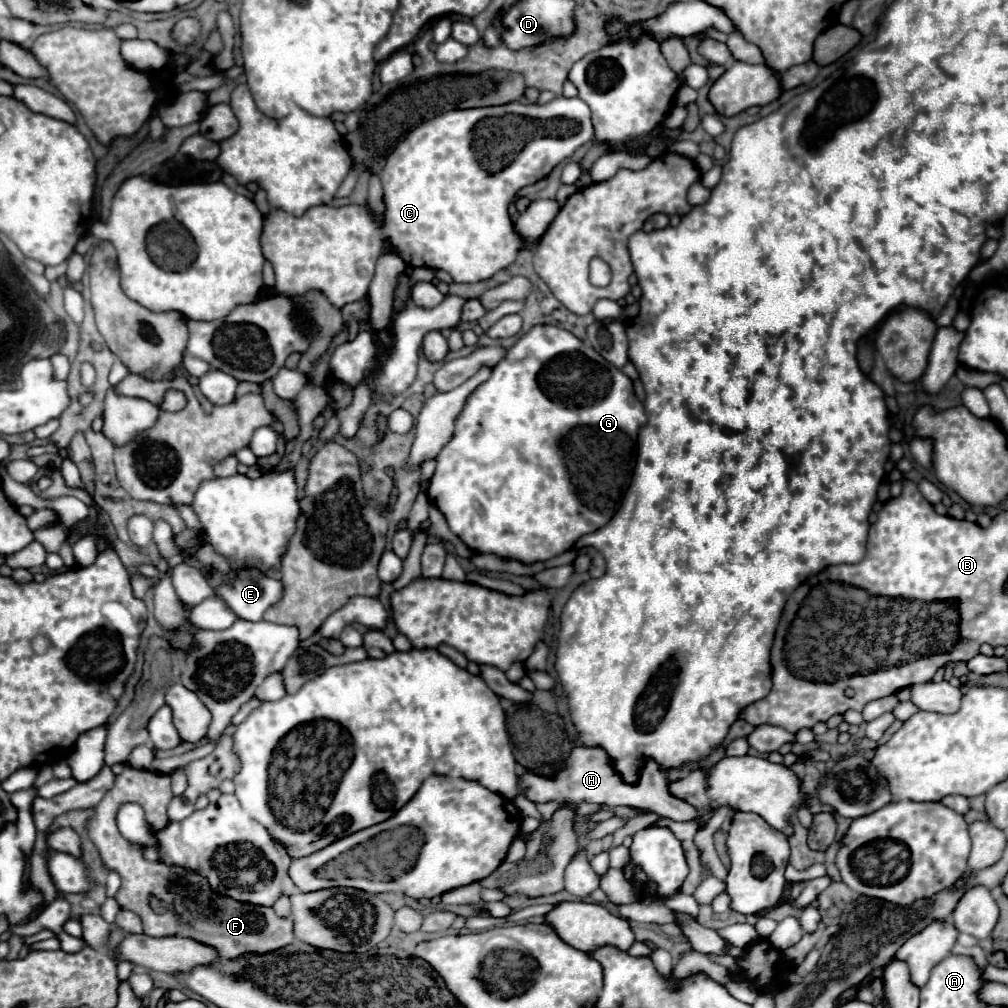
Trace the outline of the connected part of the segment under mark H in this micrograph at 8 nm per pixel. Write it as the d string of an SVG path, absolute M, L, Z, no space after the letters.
M574 747L572 755L566 761L566 767L554 779L526 773L524 779L518 783L518 787L520 787L520 793L524 793L530 801L536 801L536 803L570 801L570 803L578 805L578 803L590 801L590 803L602 803L608 807L628 805L628 807L652 811L652 813L656 813L660 817L668 817L672 821L694 821L700 815L700 811L696 811L686 801L680 801L674 795L670 795L664 785L664 777L666 777L664 769L654 759L648 757L638 771L638 781L626 783L622 779L622 775L614 769L614 761L604 749L600 749L600 747Z

